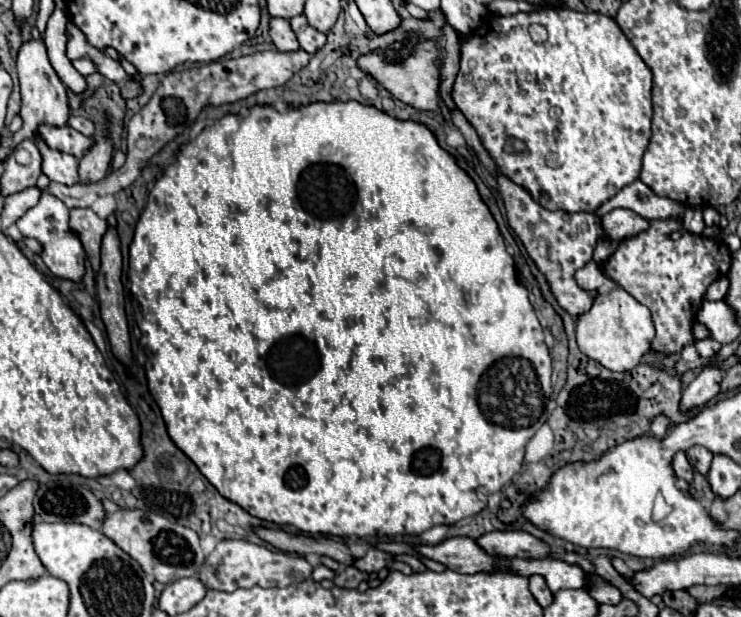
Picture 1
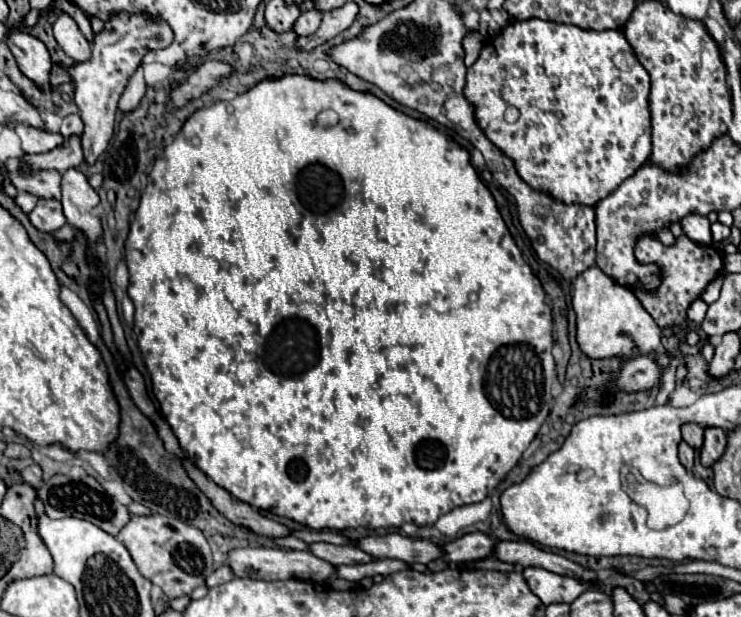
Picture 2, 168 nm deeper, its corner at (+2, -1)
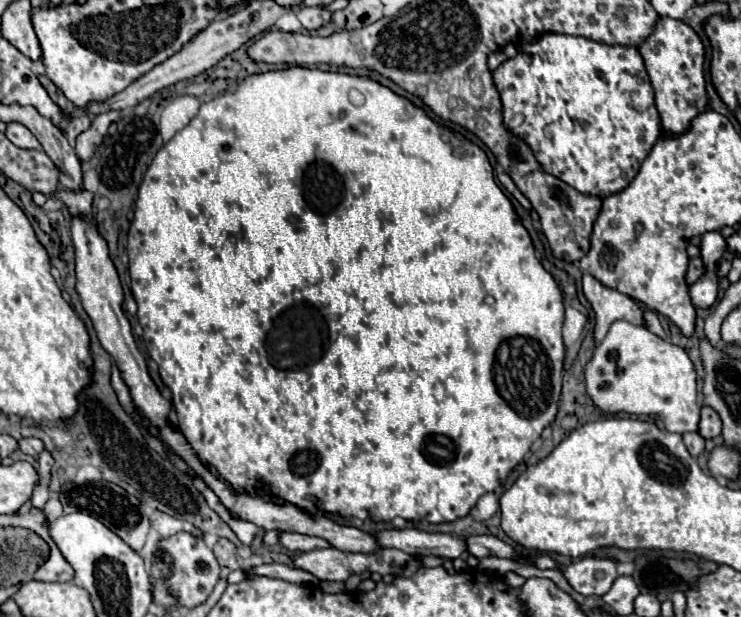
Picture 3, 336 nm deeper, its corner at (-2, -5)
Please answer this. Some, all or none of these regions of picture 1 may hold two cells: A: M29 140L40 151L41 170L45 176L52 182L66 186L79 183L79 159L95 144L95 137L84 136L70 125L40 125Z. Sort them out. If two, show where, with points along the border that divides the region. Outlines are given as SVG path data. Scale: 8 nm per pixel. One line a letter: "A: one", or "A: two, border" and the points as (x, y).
A: two, border (37, 131), (51, 148), (71, 153), (78, 159)

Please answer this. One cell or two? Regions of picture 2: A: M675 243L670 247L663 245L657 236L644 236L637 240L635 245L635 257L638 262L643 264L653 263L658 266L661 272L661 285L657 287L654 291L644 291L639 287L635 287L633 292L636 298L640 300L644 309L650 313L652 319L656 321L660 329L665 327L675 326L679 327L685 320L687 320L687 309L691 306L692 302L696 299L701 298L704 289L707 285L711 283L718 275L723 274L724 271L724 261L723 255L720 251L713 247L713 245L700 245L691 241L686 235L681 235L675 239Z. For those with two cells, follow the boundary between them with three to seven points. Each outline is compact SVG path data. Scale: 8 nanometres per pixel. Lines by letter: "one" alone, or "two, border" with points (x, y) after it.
A: one

